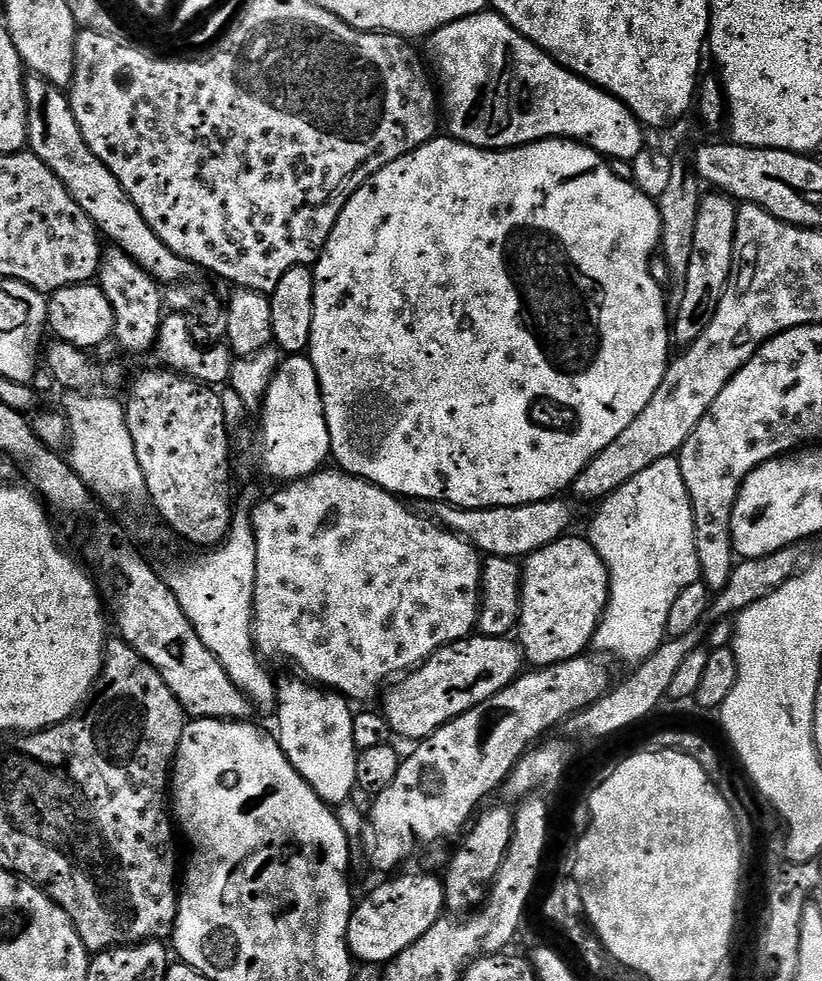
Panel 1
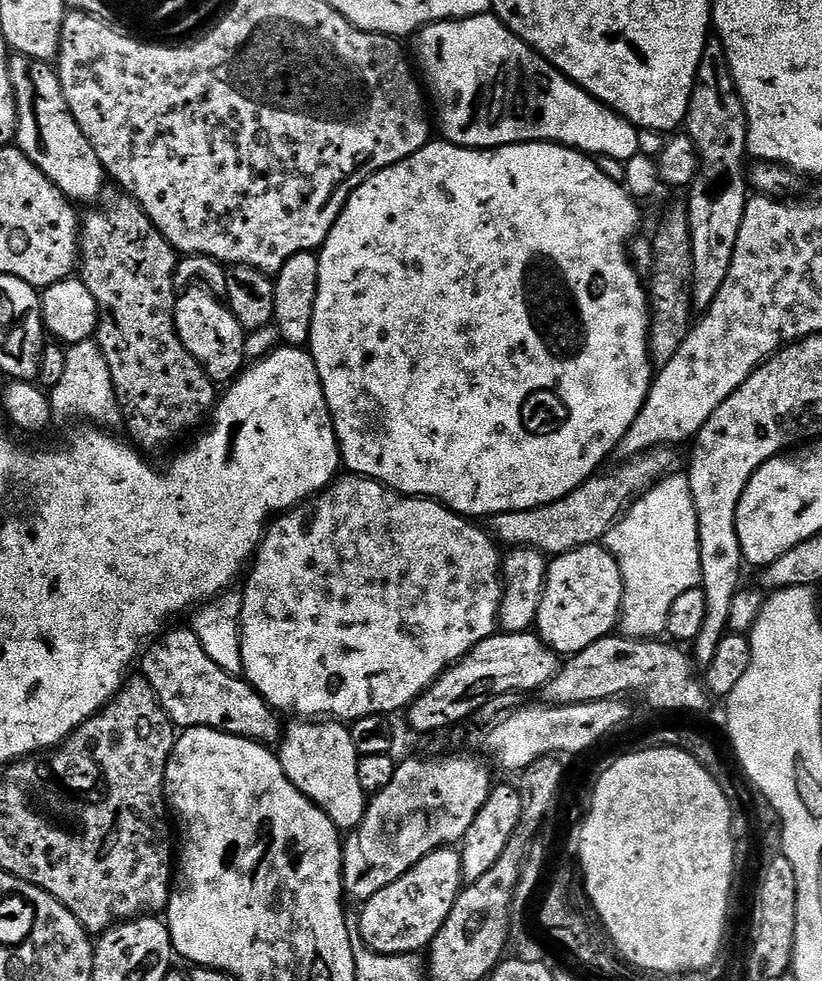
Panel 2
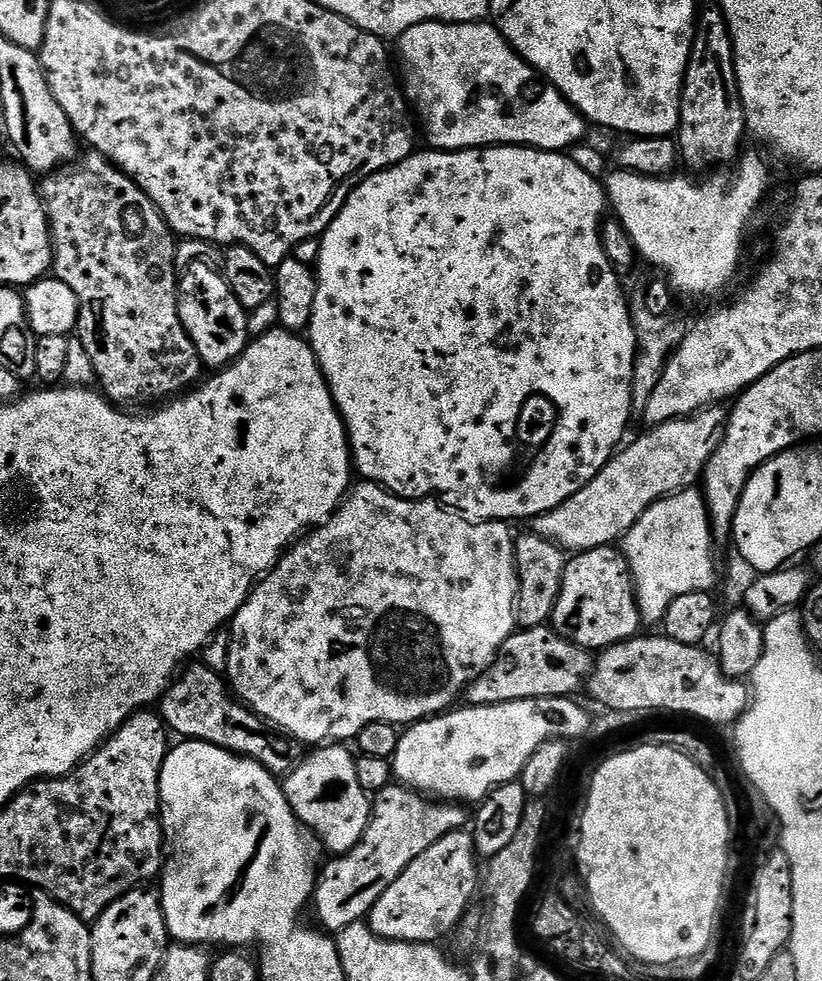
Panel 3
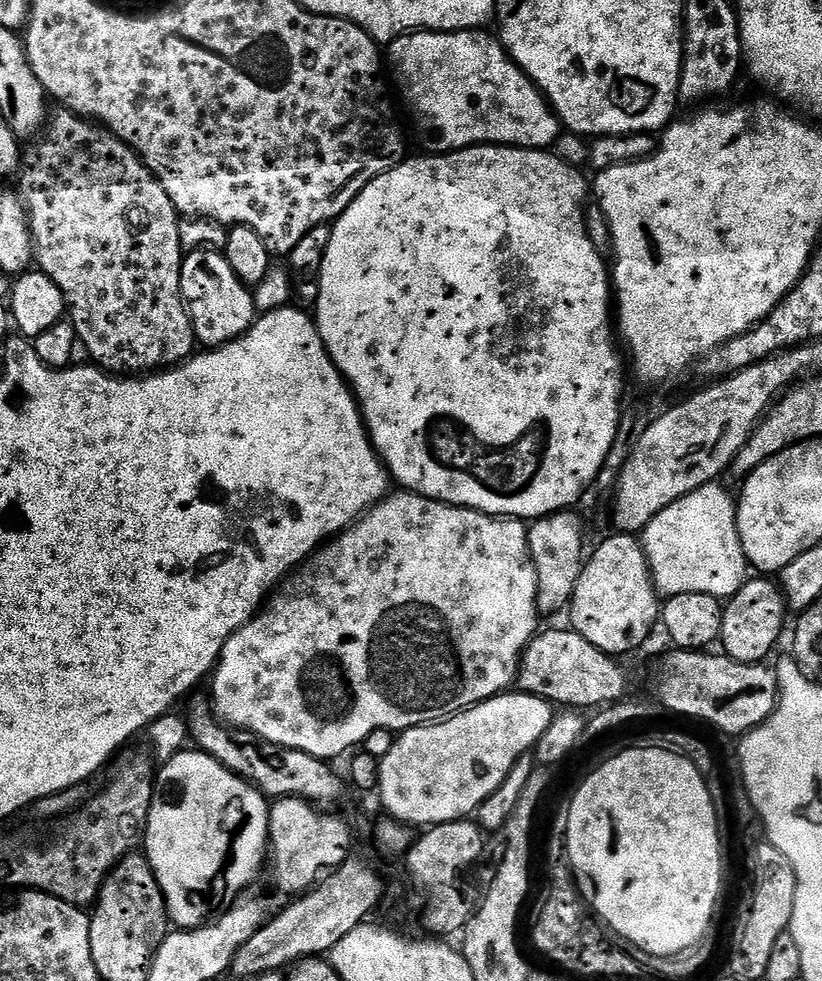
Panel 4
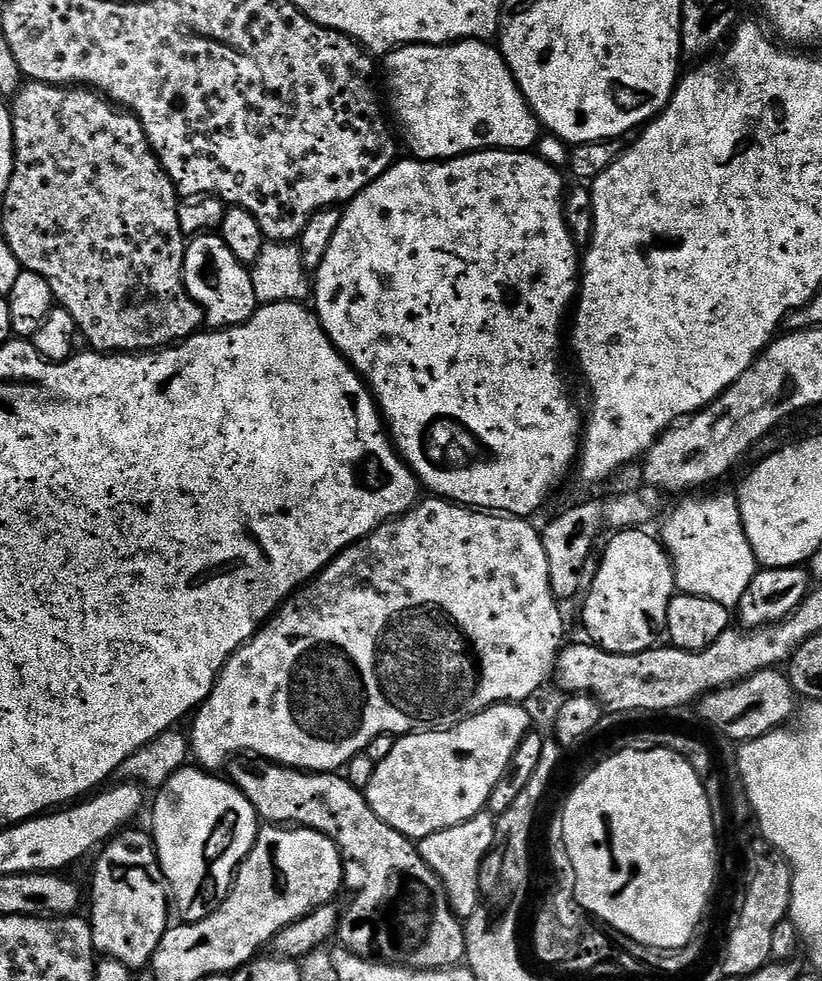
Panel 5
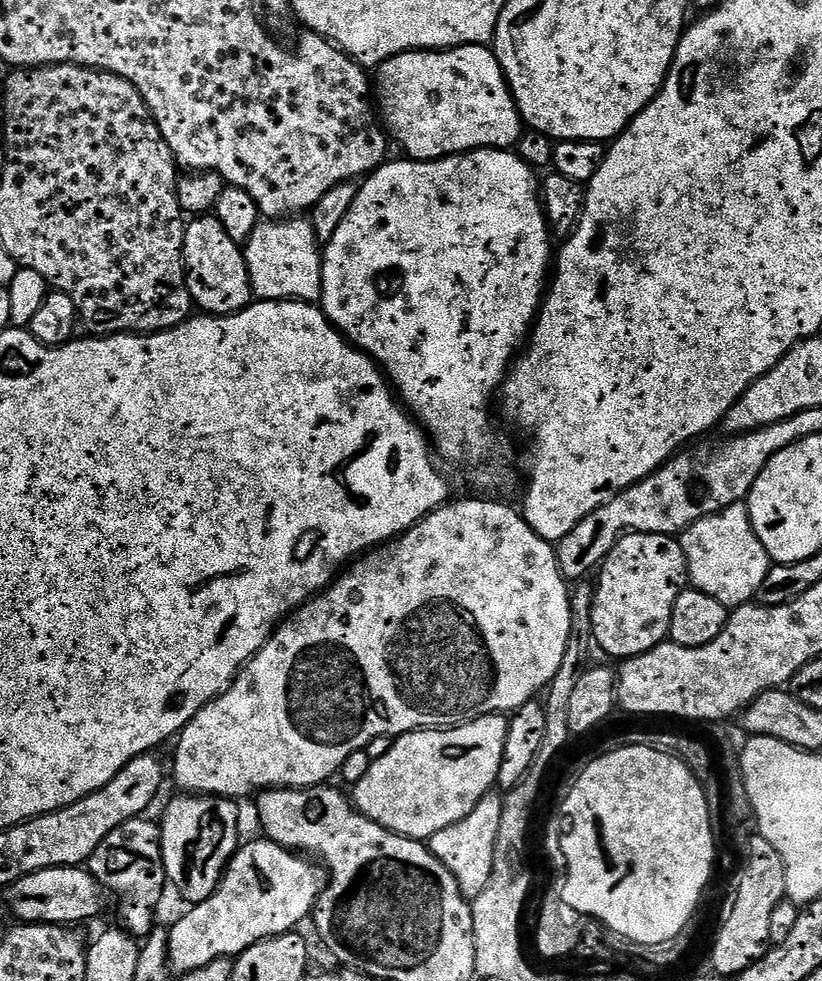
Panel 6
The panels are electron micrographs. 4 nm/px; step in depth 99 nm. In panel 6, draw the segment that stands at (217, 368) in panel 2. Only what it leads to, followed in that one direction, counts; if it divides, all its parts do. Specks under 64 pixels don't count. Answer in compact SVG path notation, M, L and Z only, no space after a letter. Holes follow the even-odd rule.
M205 214L193 219L184 230L184 273L193 305L201 313L232 316L253 303L254 293L246 266L244 248L222 230L215 215Z

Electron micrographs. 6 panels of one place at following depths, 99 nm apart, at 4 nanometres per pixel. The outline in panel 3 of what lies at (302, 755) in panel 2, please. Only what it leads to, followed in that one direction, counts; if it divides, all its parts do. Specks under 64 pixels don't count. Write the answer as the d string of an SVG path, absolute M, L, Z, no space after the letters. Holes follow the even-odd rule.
M320 746L309 751L312 753L307 753L282 780L284 797L297 820L309 833L316 832L332 854L349 852L360 841L372 817L372 800L358 782L357 757L344 748L347 747Z

